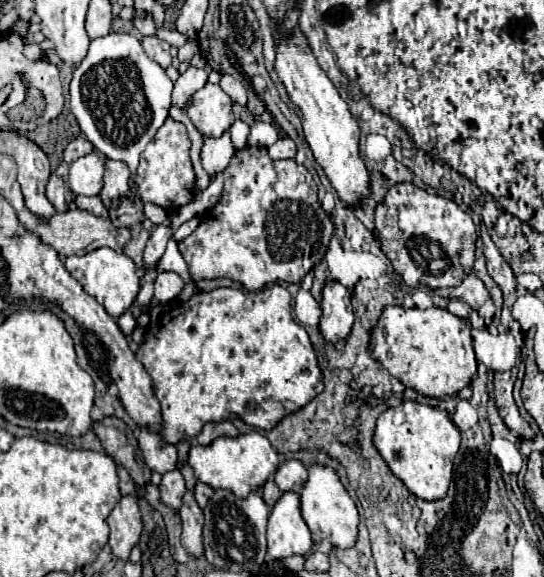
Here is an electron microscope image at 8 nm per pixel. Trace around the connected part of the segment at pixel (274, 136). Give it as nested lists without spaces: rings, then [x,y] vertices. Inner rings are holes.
[[[255,121],[249,133],[249,145],[251,147],[271,147],[279,139],[279,131],[273,123]]]

